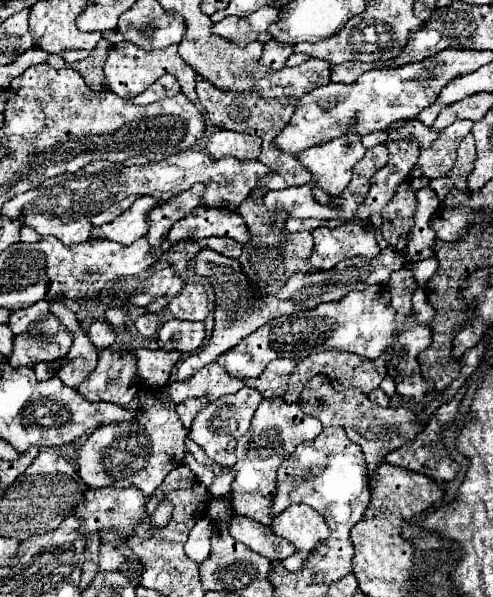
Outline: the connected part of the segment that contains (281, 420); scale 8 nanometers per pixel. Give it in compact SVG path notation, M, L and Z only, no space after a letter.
M267 398L259 404L255 410L251 428L247 434L243 434L235 446L237 464L235 468L235 480L233 480L233 494L231 494L231 506L237 514L253 518L265 526L273 520L269 514L269 506L273 500L273 492L277 486L277 468L279 464L295 452L295 448L301 442L313 440L321 434L323 426L317 422L315 416L305 416L299 402L287 404L283 398Z

